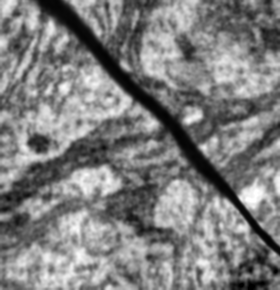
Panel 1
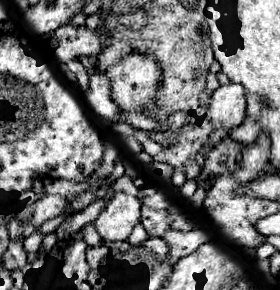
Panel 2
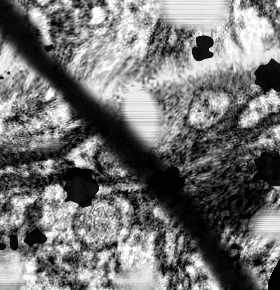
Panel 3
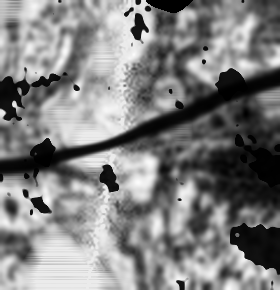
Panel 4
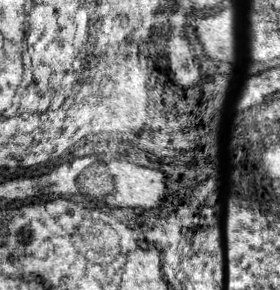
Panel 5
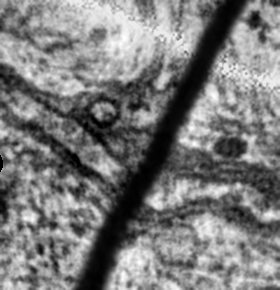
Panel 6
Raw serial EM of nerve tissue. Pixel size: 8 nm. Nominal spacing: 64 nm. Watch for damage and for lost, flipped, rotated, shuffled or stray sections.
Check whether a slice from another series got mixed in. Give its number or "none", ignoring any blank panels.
2

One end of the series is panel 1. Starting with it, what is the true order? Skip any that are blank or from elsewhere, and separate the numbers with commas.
1, 6, 5, 3, 4

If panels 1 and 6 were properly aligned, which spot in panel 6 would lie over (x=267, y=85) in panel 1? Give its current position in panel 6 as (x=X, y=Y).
(x=40, y=86)

